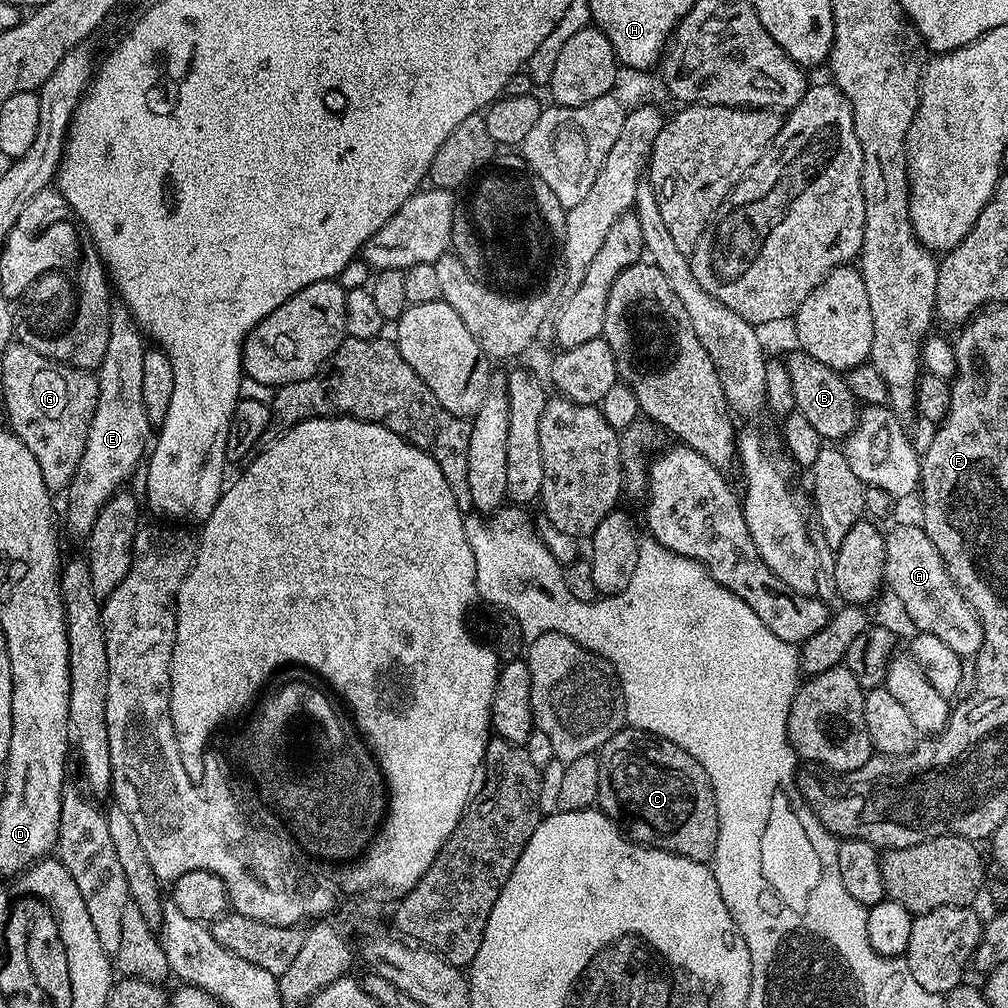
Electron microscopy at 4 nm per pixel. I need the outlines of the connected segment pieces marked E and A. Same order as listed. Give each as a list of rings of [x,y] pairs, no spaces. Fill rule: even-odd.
[[[113,307],[110,342],[106,342],[106,354],[96,372],[100,393],[94,406],[94,418],[86,434],[86,446],[82,450],[78,470],[74,470],[74,478],[66,489],[68,532],[72,536],[88,537],[102,506],[106,506],[108,499],[127,485],[124,483],[139,464],[141,467],[149,451],[154,425],[146,418],[146,406],[142,402],[142,358],[145,351],[145,337],[127,308]]]
[[[900,524],[884,538],[886,546],[886,566],[884,584],[896,595],[898,603],[904,607],[906,615],[912,619],[916,632],[934,634],[934,638],[946,642],[954,654],[961,658],[975,657],[982,646],[984,635],[980,619],[962,598],[958,586],[950,578],[934,542],[924,533],[923,527]]]

